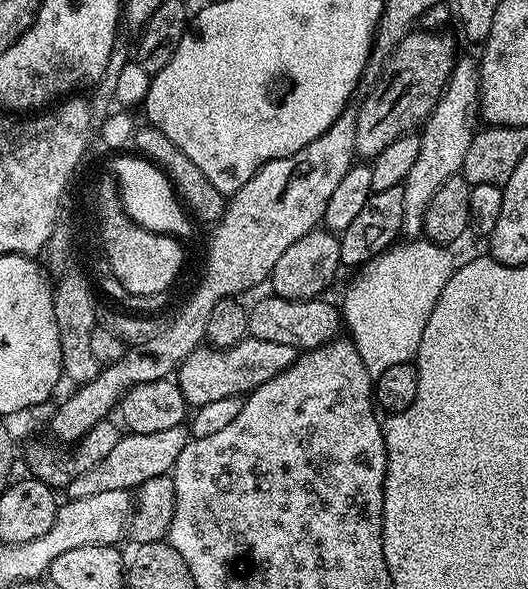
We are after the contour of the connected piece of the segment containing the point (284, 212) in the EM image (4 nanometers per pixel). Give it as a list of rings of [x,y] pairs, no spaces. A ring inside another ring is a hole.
[[[347,107],[324,135],[312,139],[308,147],[300,147],[296,155],[264,163],[240,191],[232,194],[222,218],[211,228],[214,230],[206,249],[206,274],[198,290],[187,299],[186,306],[175,315],[171,325],[167,324],[138,345],[129,346],[116,363],[101,366],[94,379],[78,385],[75,393],[57,406],[55,417],[48,424],[52,436],[77,443],[96,423],[107,420],[110,412],[119,408],[122,396],[129,389],[140,383],[167,380],[183,359],[203,344],[212,307],[231,295],[256,288],[261,281],[262,284],[269,282],[270,272],[280,255],[284,255],[296,239],[304,239],[308,231],[323,224],[332,191],[336,191],[340,179],[344,179],[355,164],[357,114],[357,108]]]

